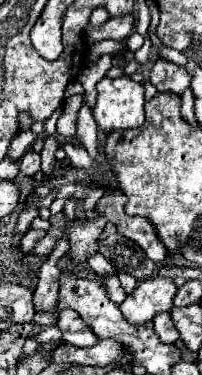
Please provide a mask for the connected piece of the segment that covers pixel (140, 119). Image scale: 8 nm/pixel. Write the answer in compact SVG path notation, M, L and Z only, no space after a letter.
M120 76L120 78L102 78L96 84L98 98L96 106L92 108L92 114L96 118L96 124L104 132L112 130L128 130L128 128L138 128L144 124L144 86L134 82L132 78Z

